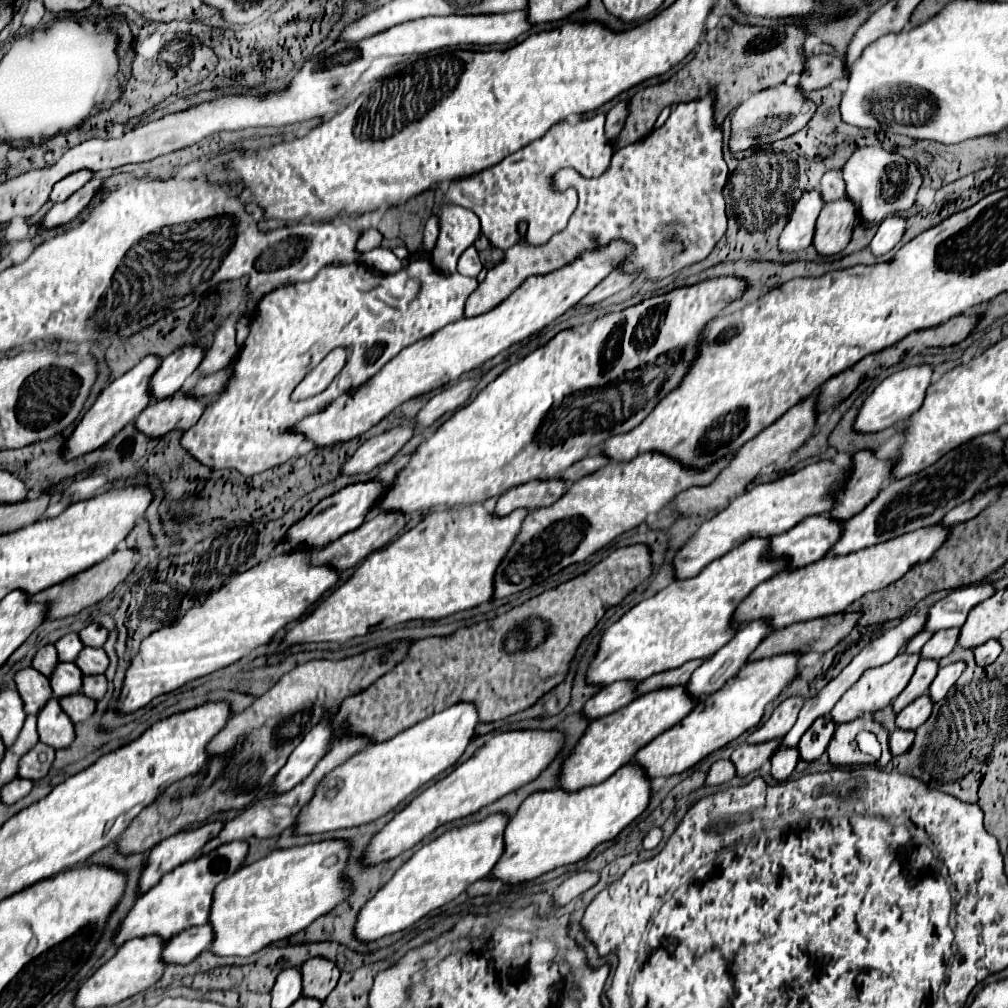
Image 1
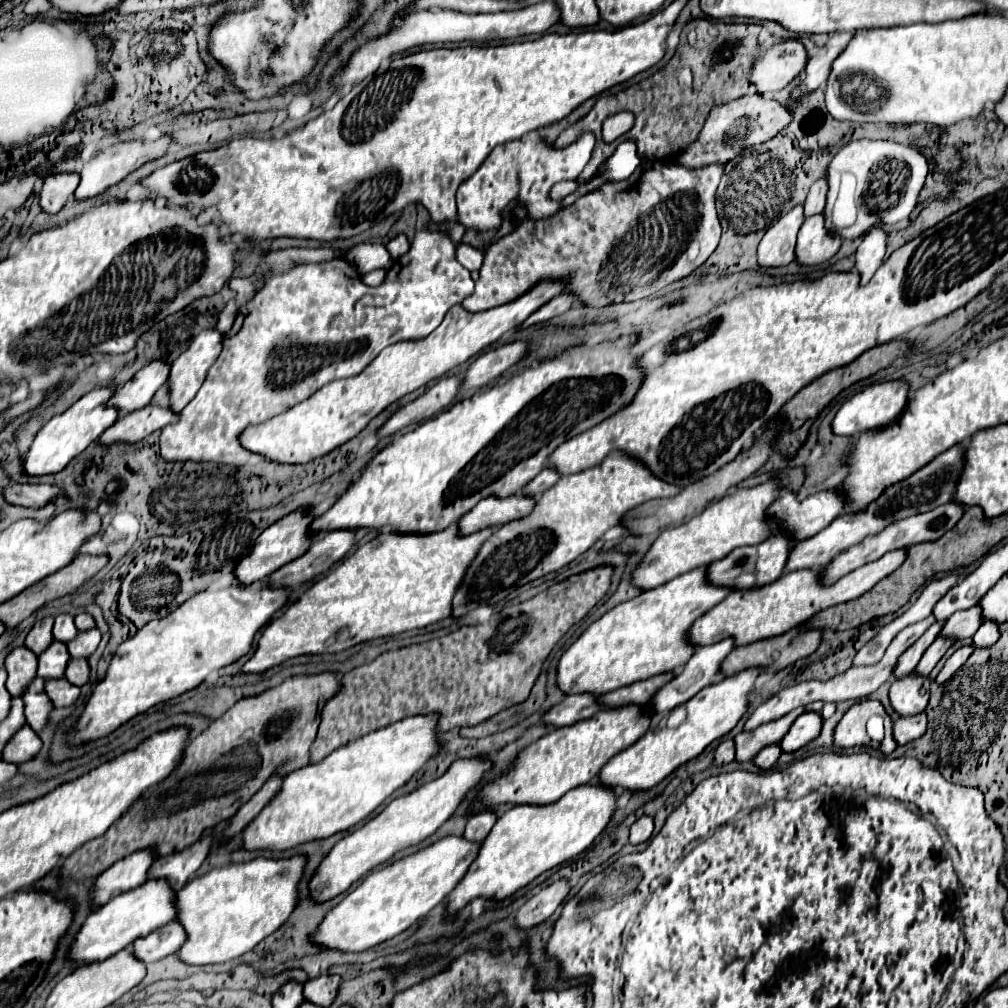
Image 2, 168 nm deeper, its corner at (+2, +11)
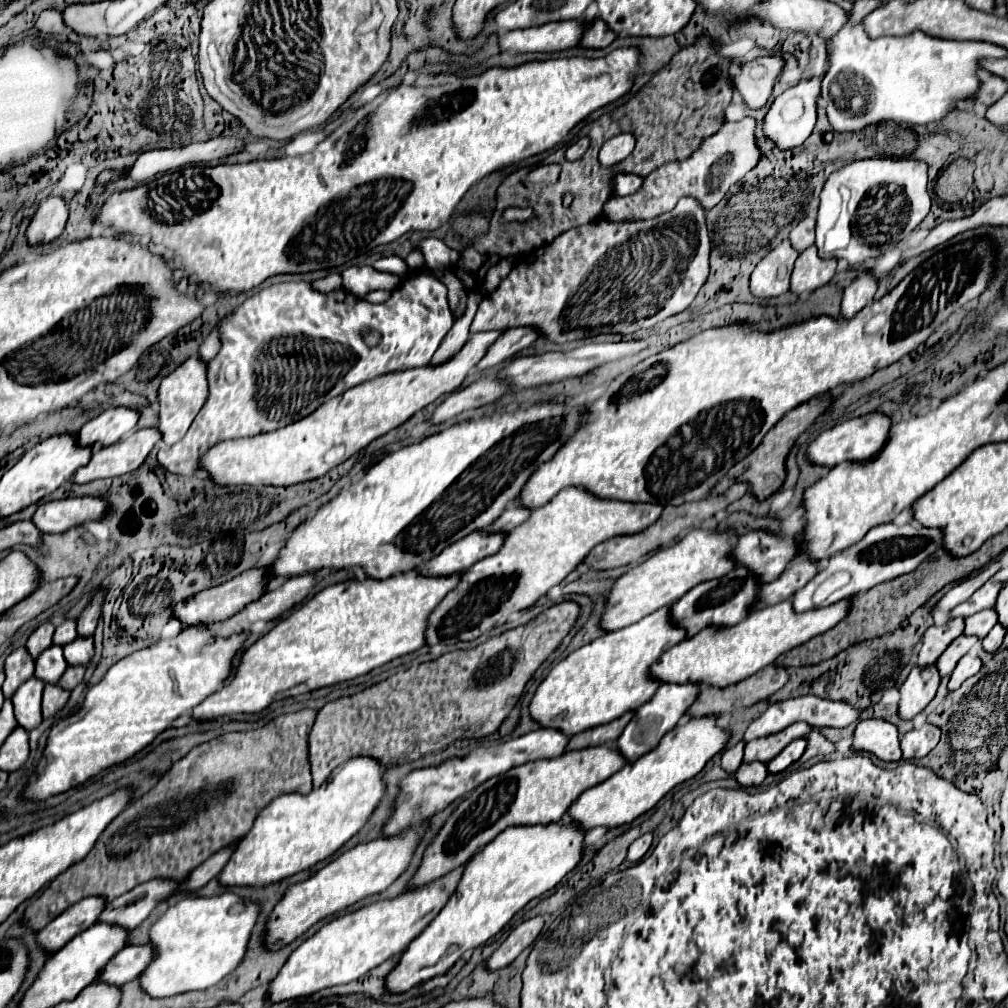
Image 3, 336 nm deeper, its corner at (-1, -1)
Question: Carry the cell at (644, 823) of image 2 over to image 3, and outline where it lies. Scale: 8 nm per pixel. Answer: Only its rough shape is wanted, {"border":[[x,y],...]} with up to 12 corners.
{"border":[[643,834],[629,846],[627,860],[641,860],[653,834]]}

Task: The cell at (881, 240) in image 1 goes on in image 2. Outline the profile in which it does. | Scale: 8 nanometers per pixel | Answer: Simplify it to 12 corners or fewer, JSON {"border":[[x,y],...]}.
{"border":[[872,228],[854,254],[860,284],[868,284],[886,252],[886,234]]}

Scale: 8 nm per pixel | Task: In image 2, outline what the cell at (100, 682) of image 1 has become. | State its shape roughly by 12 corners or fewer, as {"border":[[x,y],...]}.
{"border":[[70,658],[64,678],[74,686],[88,682],[86,658]]}

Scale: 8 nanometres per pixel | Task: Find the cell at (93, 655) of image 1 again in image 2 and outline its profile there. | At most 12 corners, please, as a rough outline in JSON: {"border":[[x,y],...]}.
{"border":[[96,628],[68,642],[72,658],[88,658],[100,644]]}

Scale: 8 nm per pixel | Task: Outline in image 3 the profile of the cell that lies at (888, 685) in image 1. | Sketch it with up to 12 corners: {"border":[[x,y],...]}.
{"border":[[963,618],[931,626],[923,636],[917,664],[933,666],[963,632]]}

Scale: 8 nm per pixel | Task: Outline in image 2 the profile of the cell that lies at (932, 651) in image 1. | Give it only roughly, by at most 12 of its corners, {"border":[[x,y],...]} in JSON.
{"border":[[980,606],[952,614],[940,636],[972,638],[984,618]]}

